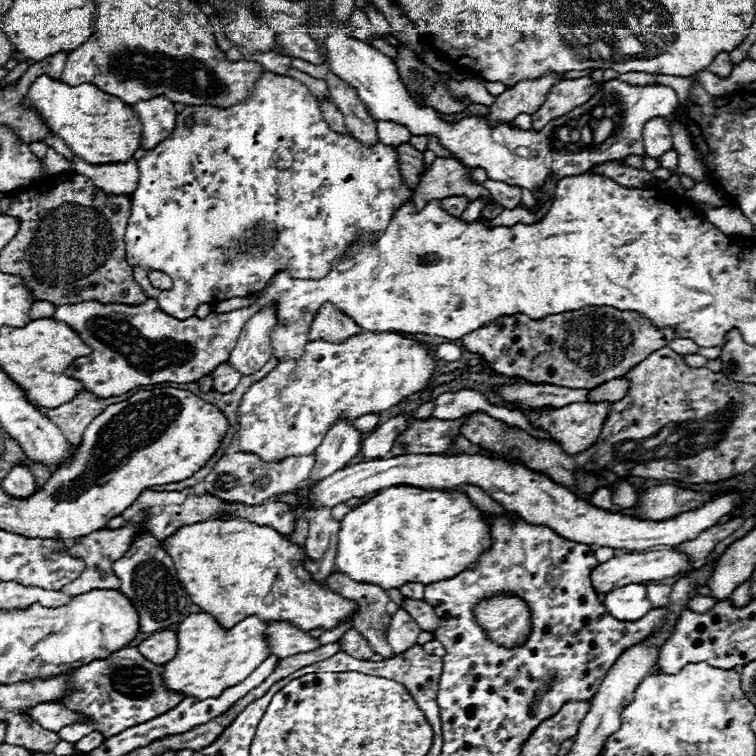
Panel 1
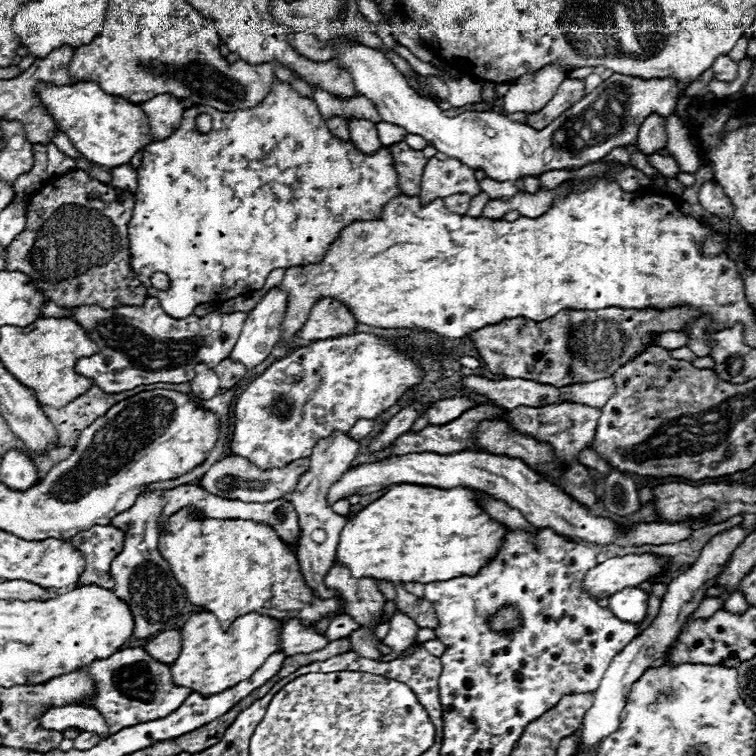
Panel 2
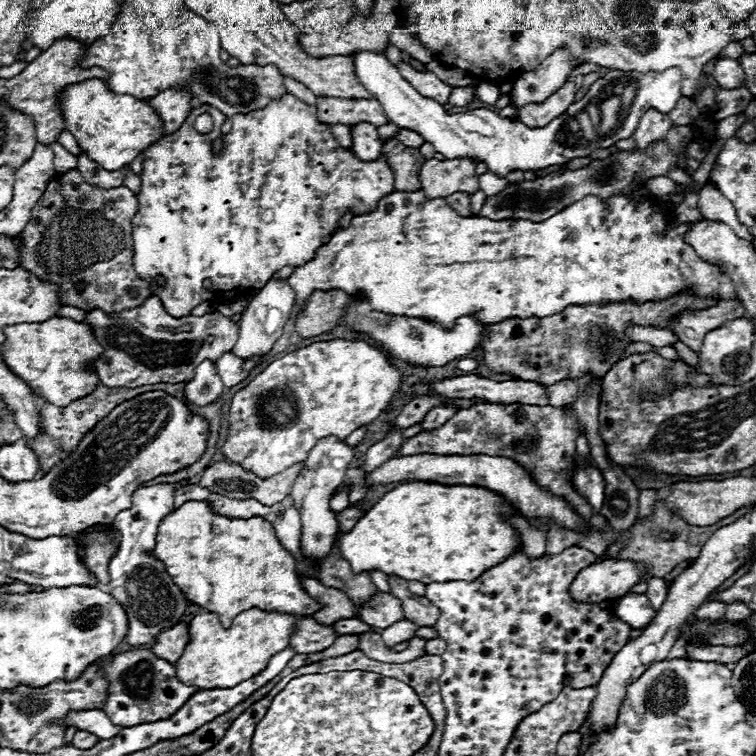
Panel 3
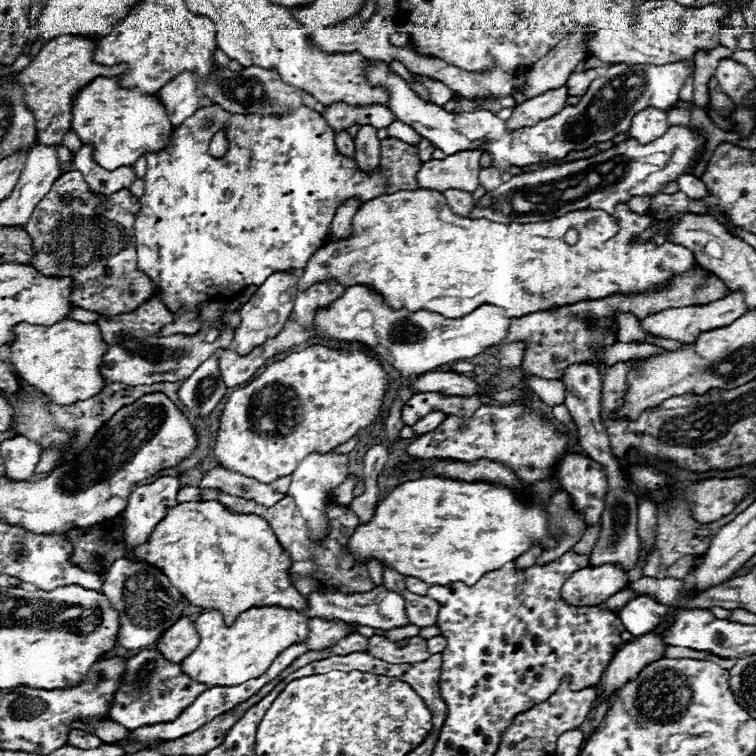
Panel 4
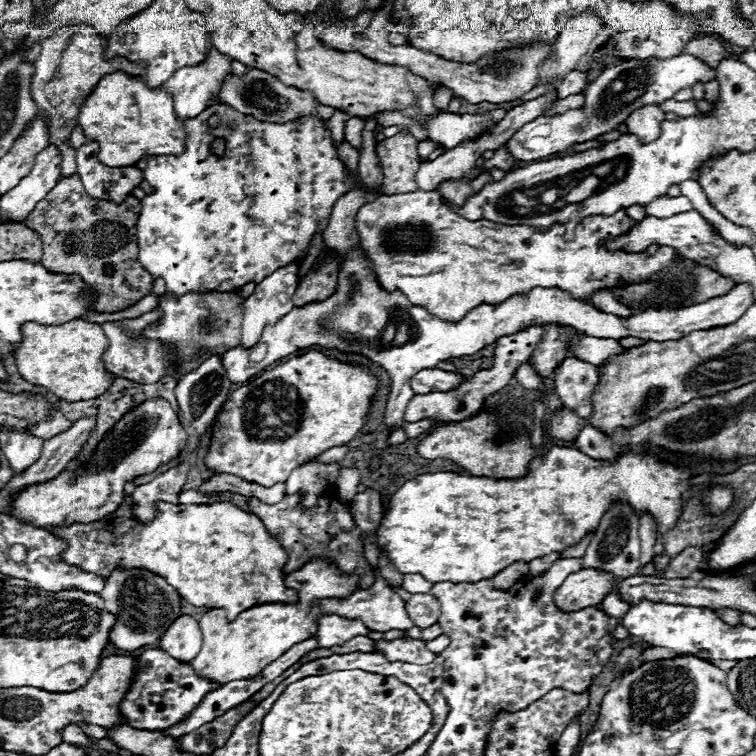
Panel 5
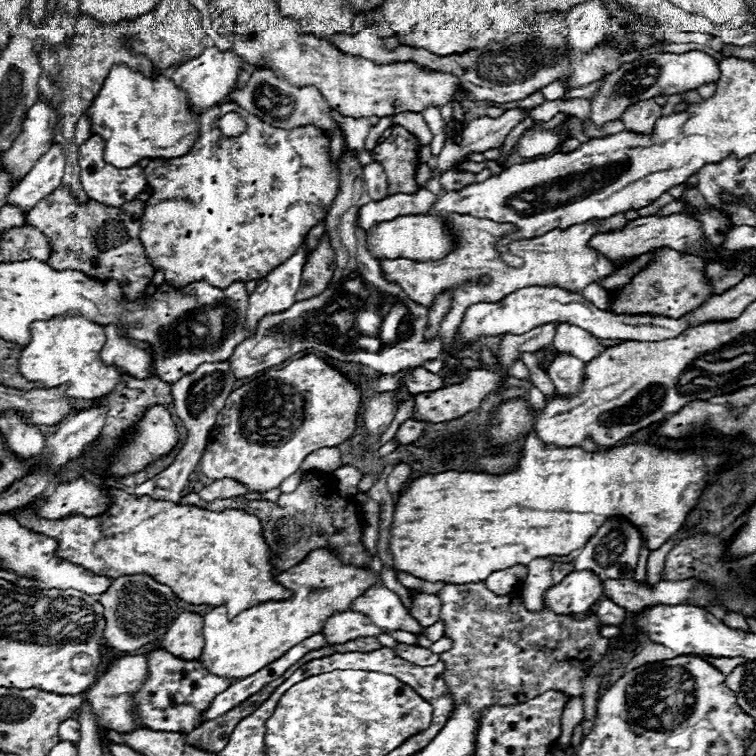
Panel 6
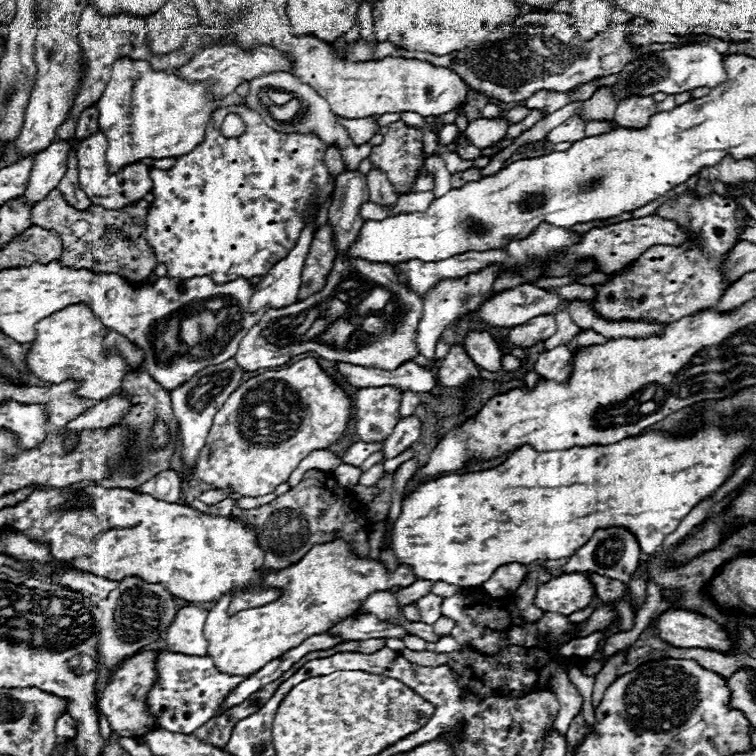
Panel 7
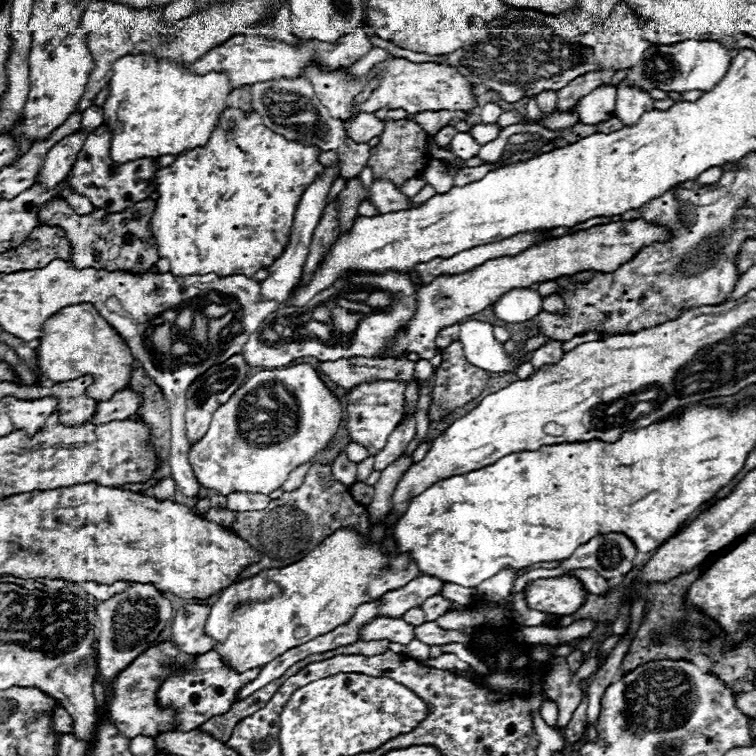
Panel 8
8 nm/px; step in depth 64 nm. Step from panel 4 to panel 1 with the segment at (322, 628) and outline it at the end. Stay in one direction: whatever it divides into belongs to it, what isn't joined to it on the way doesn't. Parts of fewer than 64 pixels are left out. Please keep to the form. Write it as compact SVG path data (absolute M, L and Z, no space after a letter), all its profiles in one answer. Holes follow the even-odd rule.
M272 622L266 630L266 640L270 646L270 654L276 654L278 658L294 656L300 652L310 652L322 646L318 640L310 638L306 632L286 622Z

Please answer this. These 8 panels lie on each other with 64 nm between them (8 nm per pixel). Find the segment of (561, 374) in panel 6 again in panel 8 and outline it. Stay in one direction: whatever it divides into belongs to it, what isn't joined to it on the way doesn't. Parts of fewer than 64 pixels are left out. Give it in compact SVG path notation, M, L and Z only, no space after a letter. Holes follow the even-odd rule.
M550 340L546 346L540 346L534 354L532 354L532 366L534 370L546 366L546 364L556 364L560 362L560 358L564 356L564 350L562 350L562 342L558 340Z

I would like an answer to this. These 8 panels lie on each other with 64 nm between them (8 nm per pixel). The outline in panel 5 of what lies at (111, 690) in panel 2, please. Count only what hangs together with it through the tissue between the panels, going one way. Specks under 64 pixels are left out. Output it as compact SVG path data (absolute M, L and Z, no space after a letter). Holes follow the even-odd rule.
M144 650L136 658L136 676L124 702L120 702L120 714L124 722L138 730L162 730L184 720L208 694L210 690L220 688L220 684L206 678L198 678L190 664L178 662L162 650Z

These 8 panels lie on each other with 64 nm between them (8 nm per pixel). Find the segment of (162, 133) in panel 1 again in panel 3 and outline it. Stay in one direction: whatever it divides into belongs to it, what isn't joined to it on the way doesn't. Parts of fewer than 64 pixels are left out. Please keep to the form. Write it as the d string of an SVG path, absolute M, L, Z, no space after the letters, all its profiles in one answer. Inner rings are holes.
M164 90L158 96L148 100L150 106L160 114L162 118L162 128L164 134L172 134L176 132L182 122L186 120L186 116L190 114L190 110L194 108L192 102L192 94L190 92L180 92L180 90Z

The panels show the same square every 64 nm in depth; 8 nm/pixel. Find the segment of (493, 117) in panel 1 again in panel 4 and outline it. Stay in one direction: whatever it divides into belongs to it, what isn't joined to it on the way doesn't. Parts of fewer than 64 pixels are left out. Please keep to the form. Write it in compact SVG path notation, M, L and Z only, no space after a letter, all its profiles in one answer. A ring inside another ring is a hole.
M570 32L568 38L558 42L542 60L534 64L534 68L526 76L522 94L530 100L548 90L564 86L570 74L584 62L584 58L586 54L584 54L582 32Z

